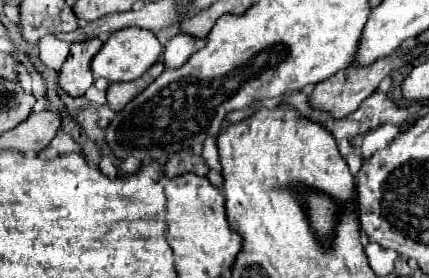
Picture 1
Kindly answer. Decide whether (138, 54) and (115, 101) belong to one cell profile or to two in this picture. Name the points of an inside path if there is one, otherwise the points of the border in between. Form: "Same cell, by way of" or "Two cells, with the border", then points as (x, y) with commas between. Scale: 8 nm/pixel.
Two cells, with the border (110, 84), (120, 82), (133, 82), (135, 79), (140, 79), (150, 68), (153, 68), (153, 65), (156, 65), (159, 62), (160, 58), (162, 58)

